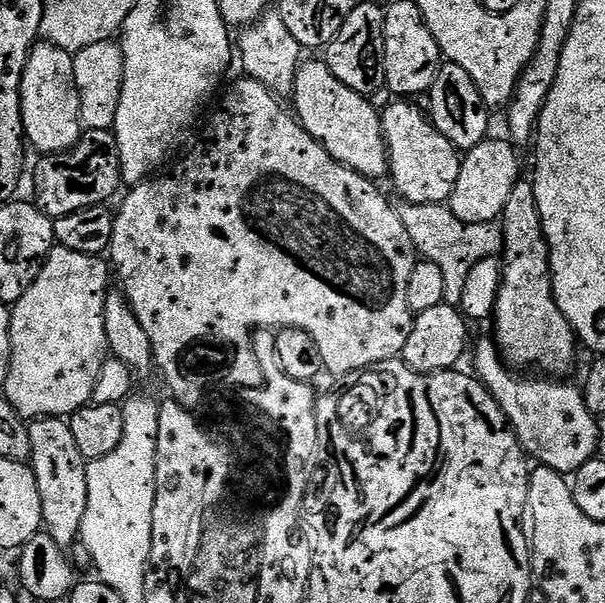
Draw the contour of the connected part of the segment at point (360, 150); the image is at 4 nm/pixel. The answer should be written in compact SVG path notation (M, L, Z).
M304 61L295 74L293 87L294 117L345 168L372 180L386 179L389 174L387 165L387 141L383 138L383 120L380 111L370 97L345 88L337 76L327 67L326 61Z

